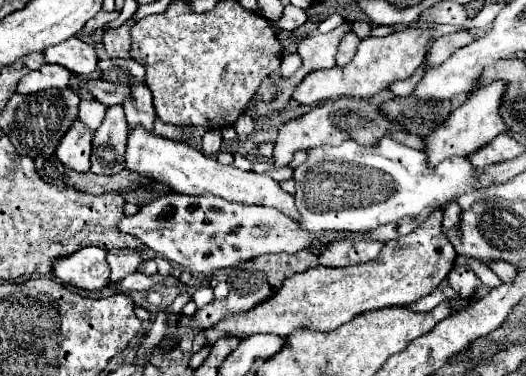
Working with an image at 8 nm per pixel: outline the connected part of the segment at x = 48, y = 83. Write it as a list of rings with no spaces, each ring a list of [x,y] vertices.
[[[42,65],[40,69],[28,73],[24,79],[20,79],[18,83],[18,93],[36,93],[36,91],[44,91],[50,87],[58,87],[64,89],[70,83],[72,73],[66,67],[60,65]]]

